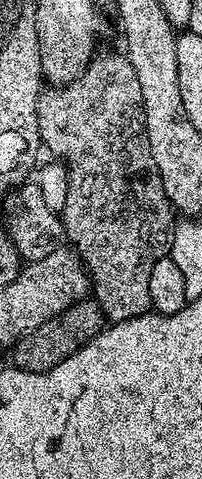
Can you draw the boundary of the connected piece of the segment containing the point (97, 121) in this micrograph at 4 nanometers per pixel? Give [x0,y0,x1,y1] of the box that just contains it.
[39,52,177,323]

